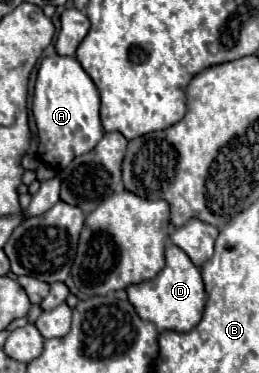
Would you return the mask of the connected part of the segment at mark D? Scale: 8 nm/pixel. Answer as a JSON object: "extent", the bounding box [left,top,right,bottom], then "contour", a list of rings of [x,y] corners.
{"extent":[126,244,206,332],"contour":[[[174,244],[166,248],[166,266],[156,274],[156,278],[140,286],[128,286],[126,292],[138,316],[142,320],[152,322],[158,330],[176,330],[176,332],[192,330],[200,322],[206,304],[206,290],[200,270],[192,264],[188,254]]]}

